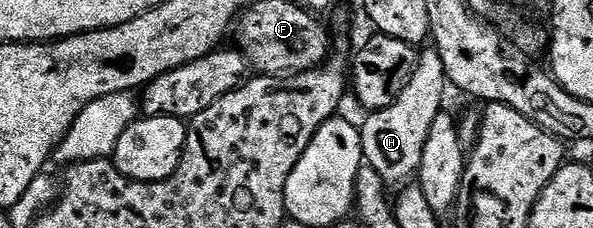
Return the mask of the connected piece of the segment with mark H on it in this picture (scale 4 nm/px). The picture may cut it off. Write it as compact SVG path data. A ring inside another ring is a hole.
M427 49L420 53L419 63L401 96L385 109L368 113L367 119L361 122L366 165L372 166L387 184L407 184L418 175L421 152L425 152L425 140L429 140L429 128L433 128L433 120L437 120L444 109L443 93L449 90L445 64L441 64L438 50Z

